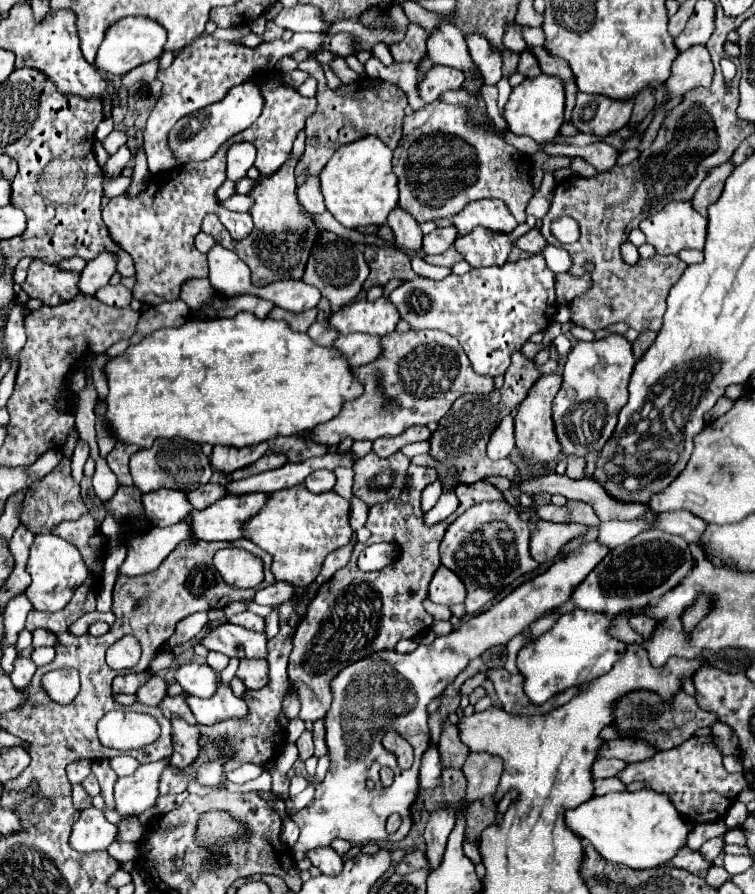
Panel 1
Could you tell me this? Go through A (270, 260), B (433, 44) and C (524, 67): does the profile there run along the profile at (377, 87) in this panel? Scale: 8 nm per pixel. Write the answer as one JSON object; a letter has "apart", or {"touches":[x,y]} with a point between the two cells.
{"A":{"touches":[294,172]},"B":"apart","C":"apart"}

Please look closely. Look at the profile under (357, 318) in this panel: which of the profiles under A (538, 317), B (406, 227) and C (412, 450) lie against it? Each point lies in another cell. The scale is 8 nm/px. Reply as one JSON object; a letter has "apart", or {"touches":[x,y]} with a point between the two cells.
{"A":{"touches":[394,307]},"B":"apart","C":"apart"}

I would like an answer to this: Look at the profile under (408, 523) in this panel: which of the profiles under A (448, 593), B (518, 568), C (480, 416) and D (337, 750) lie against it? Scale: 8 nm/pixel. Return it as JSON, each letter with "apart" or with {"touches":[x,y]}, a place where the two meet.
{"A":{"touches":[431,579]},"B":{"touches":[455,519]},"C":{"touches":[472,483]},"D":{"touches":[345,667]}}

